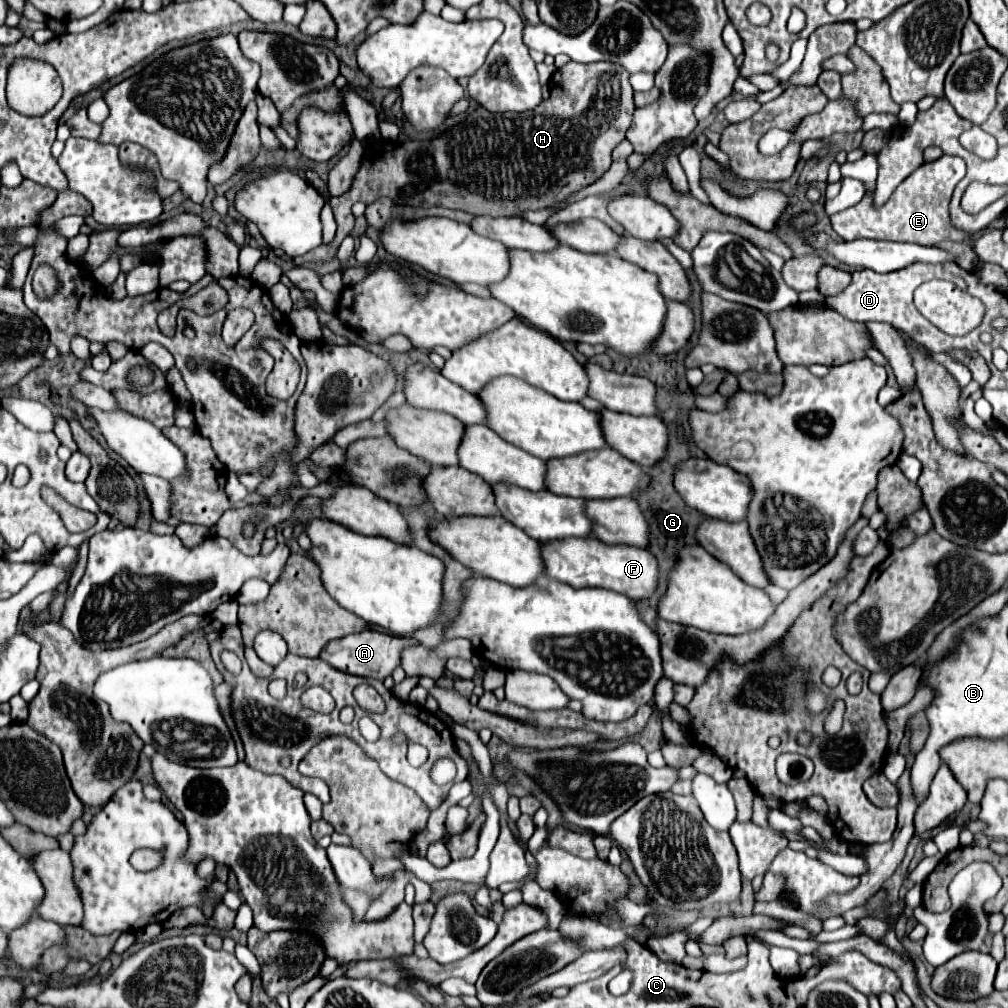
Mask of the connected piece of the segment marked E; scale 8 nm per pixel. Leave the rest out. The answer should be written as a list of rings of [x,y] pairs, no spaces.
[[[943,155],[933,163],[923,163],[911,173],[881,207],[873,207],[873,195],[865,195],[857,205],[831,217],[831,227],[845,241],[853,239],[877,239],[877,241],[905,241],[919,245],[935,245],[943,239],[963,241],[973,233],[963,233],[949,225],[949,201],[955,185],[965,177],[965,161],[961,157]]]

